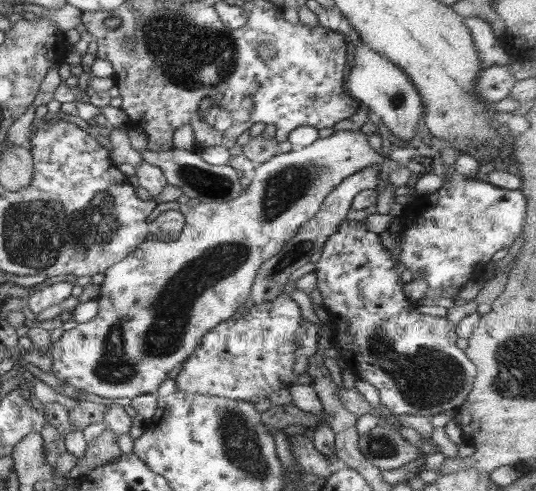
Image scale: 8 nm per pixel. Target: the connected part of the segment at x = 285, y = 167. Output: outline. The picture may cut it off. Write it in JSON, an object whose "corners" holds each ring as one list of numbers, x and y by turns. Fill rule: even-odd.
{"corners":[[339,130,331,131,329,136,320,137,313,144,301,148,296,152,290,151,285,152,285,154,277,153,269,161,265,161,263,164,256,165,255,169,251,173,252,181,247,186,247,188,242,190,242,193,235,200,229,202,219,202,219,203,199,203,196,206,189,206,187,203,181,204,178,201,166,202,166,203,157,203,156,207,153,209,153,212,150,216,150,220,155,220,161,212,166,210,179,210,185,216,185,225,179,238,175,241,161,241,152,239,151,235,139,245,139,248,136,248,129,256,126,256,121,262,113,264,105,272,105,279,103,284,101,284,100,292,96,298,96,301,99,303,99,312,95,318,92,318,89,322,79,323,77,327,65,331,58,341,51,344,50,352,53,358,51,372,62,380,62,382,67,382,83,392,88,392,89,394,96,394,101,396,101,398,106,398,113,402,126,402,135,398,136,396,141,396,142,394,155,394,157,393,157,388,161,382,167,380,167,374,177,368,179,363,183,363,184,360,193,354,193,351,199,344,201,344,201,339,204,334,207,334,210,330,213,330,218,324,221,324,224,320,229,320,232,318,233,314,244,306,247,302,247,298,250,296,251,286,253,285,253,280,257,276,258,270,261,268,262,264,273,258,282,248,289,242,289,239,292,239,293,236,297,234,297,231,311,218,313,215,316,215,319,210,321,210,321,205,323,204,324,198,344,179,368,166,374,164,381,164,381,166,389,166,391,172,398,170,401,166,398,163,389,161,386,157,381,155,379,152,376,152,369,146,367,142,366,134,363,130,357,131,348,131,348,130]]}

